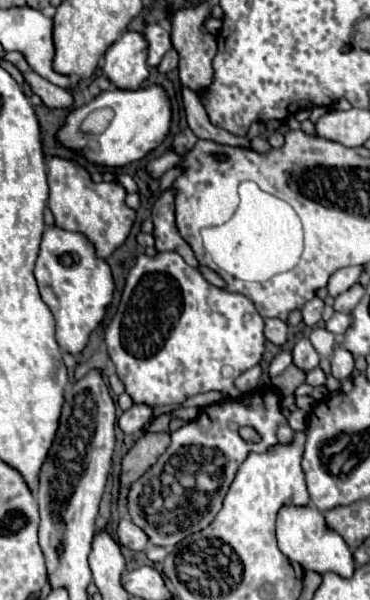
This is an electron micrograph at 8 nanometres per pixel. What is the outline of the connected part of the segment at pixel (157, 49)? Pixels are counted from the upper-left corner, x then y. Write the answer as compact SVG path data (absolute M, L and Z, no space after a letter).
M153 24L153 26L145 28L145 36L149 42L147 64L157 66L161 62L161 58L165 56L165 52L171 50L171 34L167 30L163 30L159 24Z

